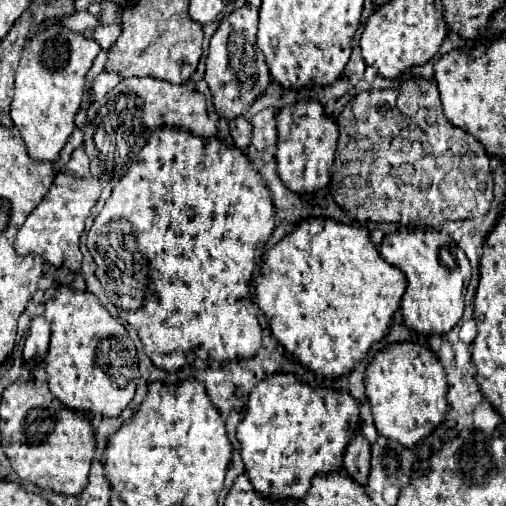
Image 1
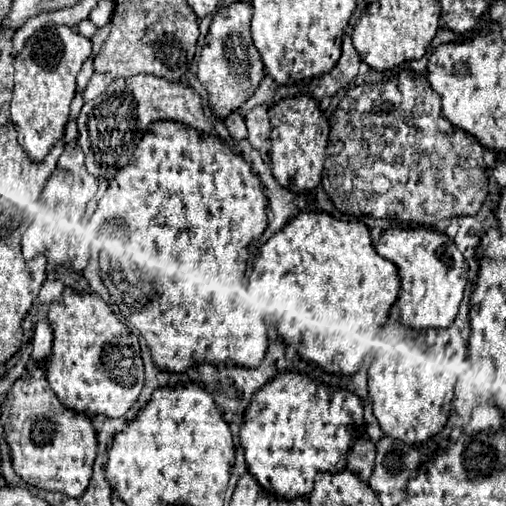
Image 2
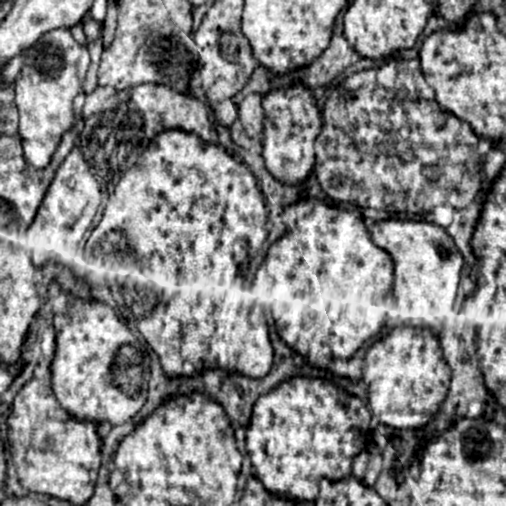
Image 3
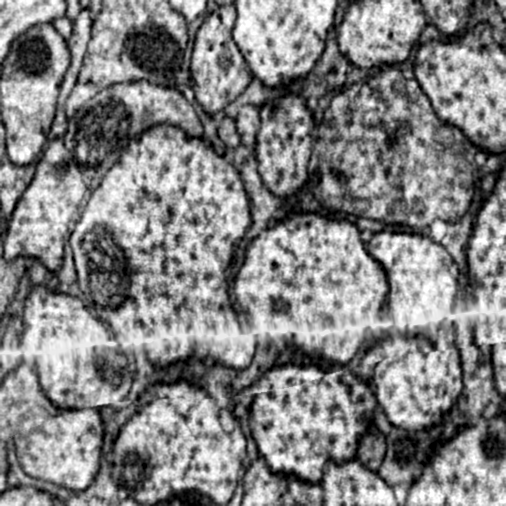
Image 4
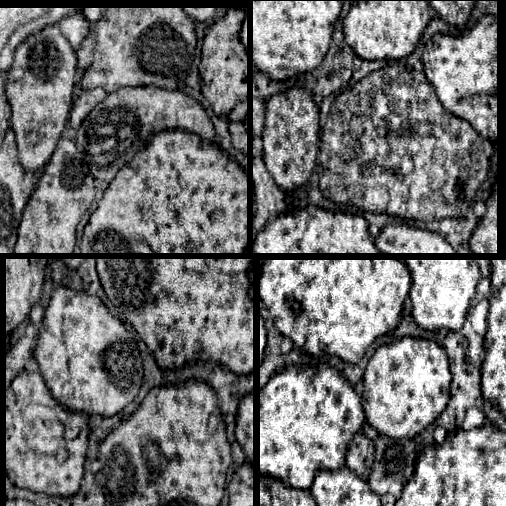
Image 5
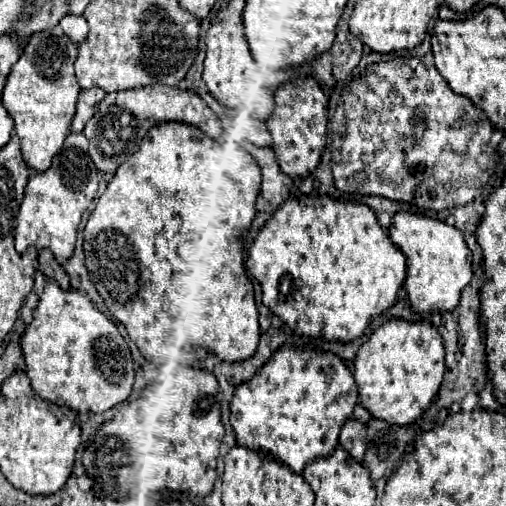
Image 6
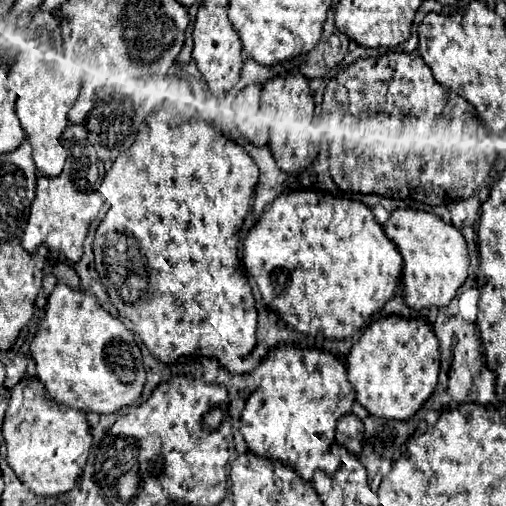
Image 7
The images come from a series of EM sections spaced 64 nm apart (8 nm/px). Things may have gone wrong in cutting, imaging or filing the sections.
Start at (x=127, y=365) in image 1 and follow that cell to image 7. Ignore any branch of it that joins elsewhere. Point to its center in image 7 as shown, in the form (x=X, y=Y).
(x=83, y=358)

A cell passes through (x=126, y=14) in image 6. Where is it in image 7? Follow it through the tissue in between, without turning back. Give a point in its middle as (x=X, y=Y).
(x=122, y=22)

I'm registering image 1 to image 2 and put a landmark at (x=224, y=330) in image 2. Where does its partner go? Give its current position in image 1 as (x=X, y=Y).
(x=219, y=328)

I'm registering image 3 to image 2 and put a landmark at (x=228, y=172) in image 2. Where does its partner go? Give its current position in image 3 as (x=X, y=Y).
(x=231, y=182)

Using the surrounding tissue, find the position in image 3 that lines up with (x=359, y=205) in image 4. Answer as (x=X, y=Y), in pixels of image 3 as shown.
(x=364, y=190)

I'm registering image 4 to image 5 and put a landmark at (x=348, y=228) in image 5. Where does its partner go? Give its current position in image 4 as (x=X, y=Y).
(x=340, y=232)

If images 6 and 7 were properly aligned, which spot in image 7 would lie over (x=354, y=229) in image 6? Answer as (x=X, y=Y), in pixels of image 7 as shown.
(x=352, y=229)

